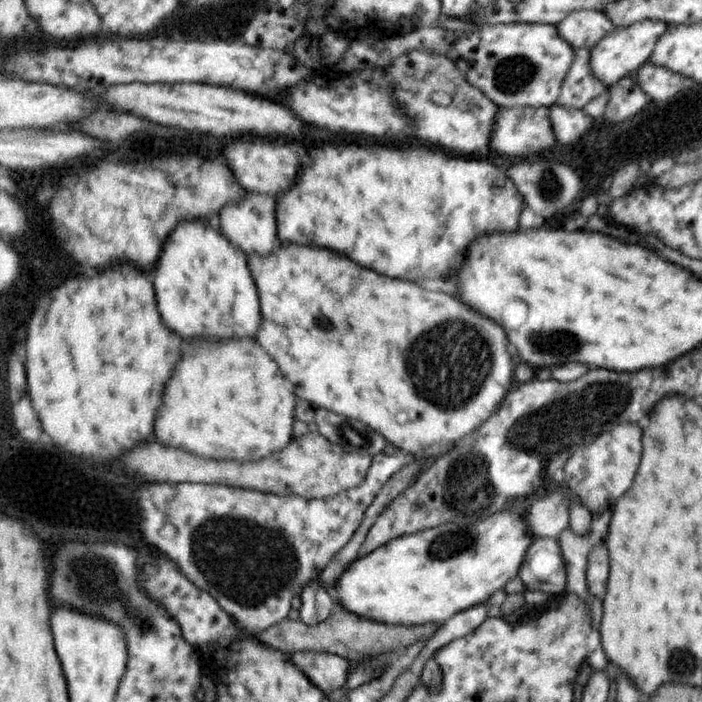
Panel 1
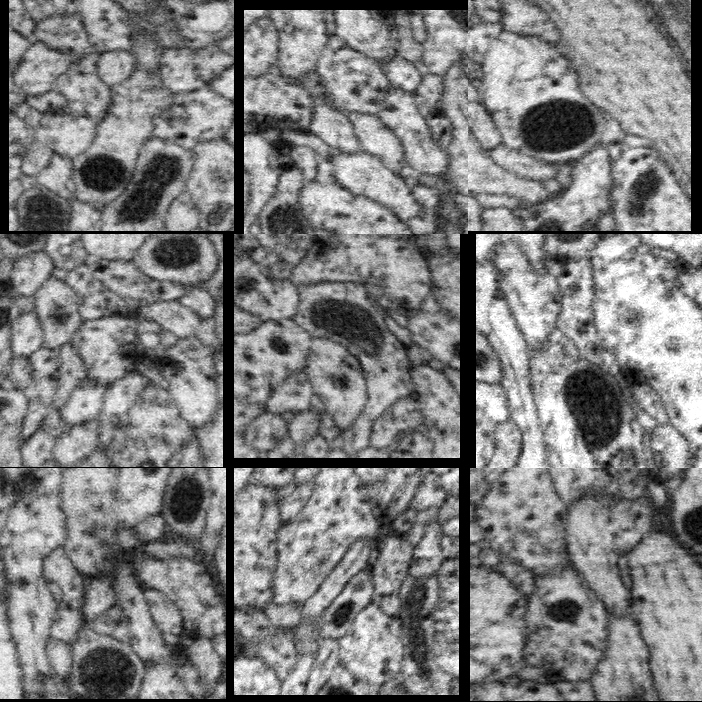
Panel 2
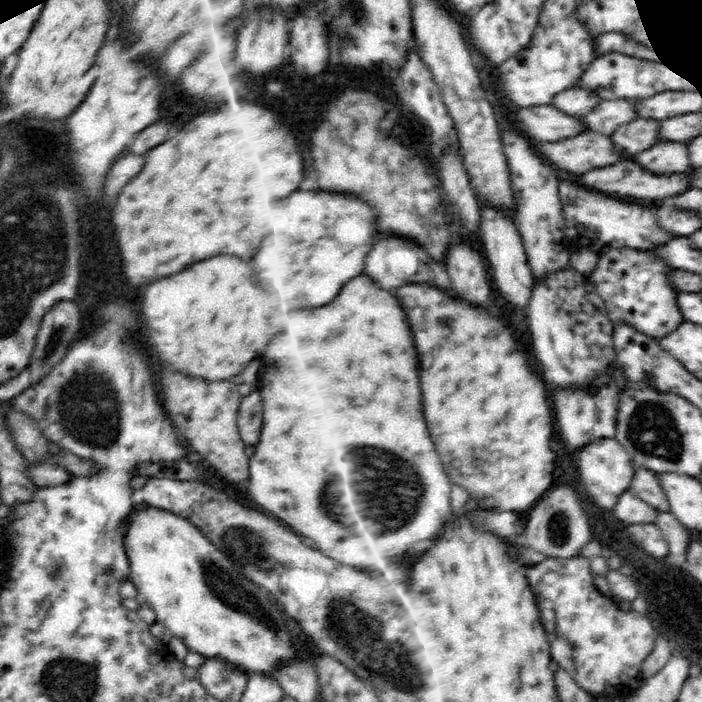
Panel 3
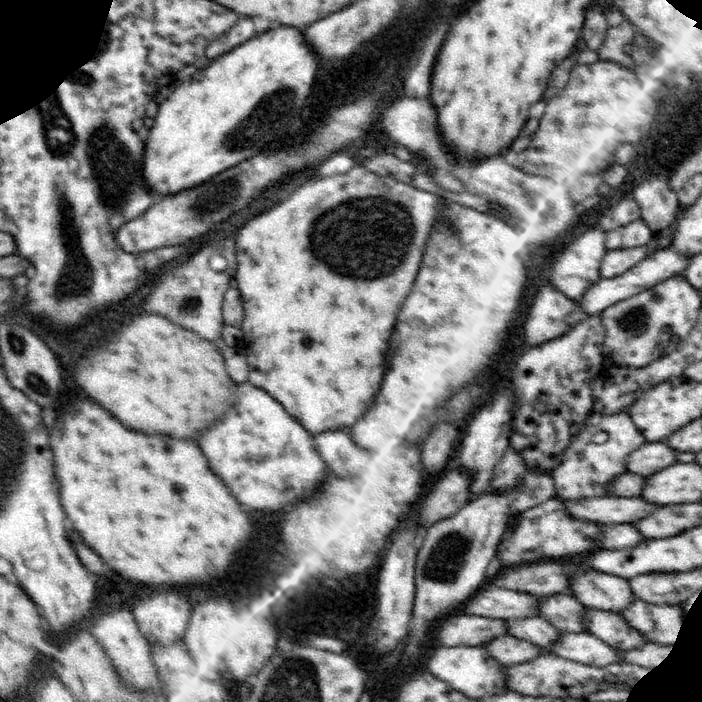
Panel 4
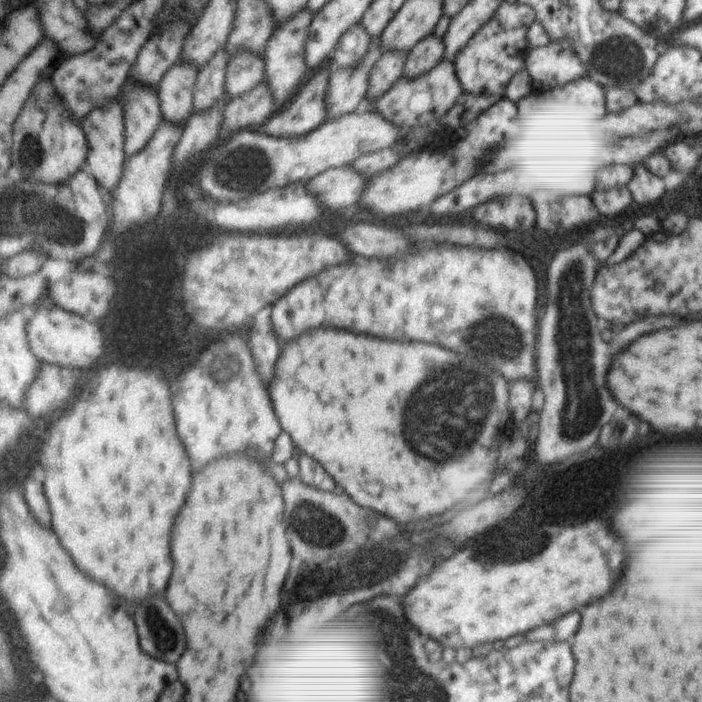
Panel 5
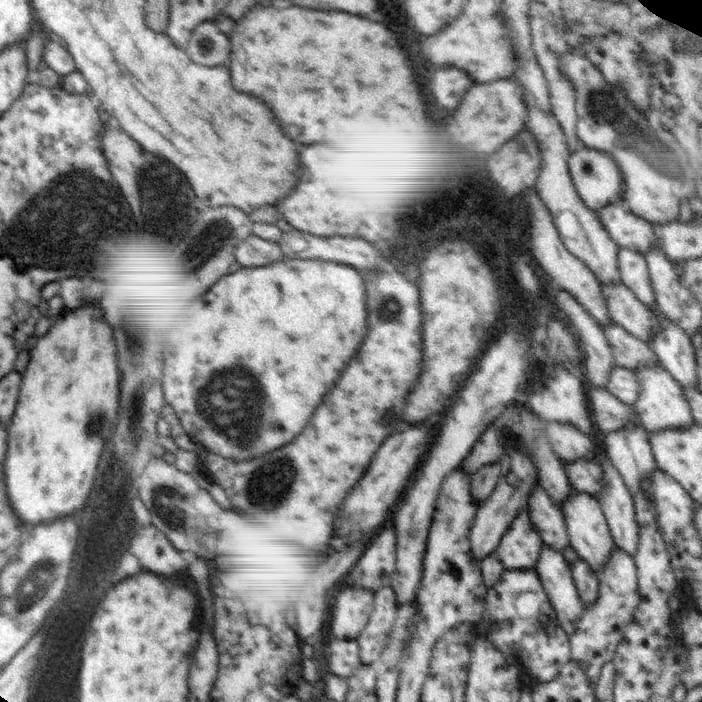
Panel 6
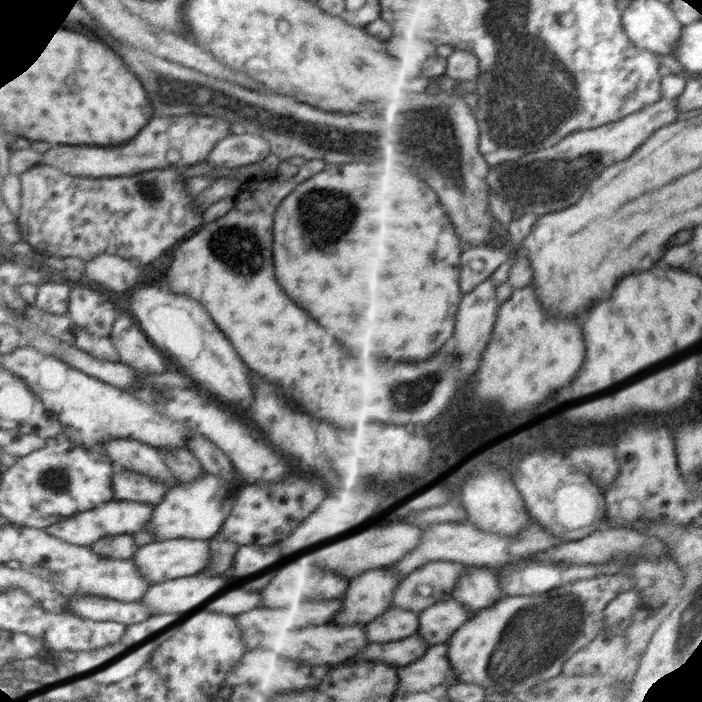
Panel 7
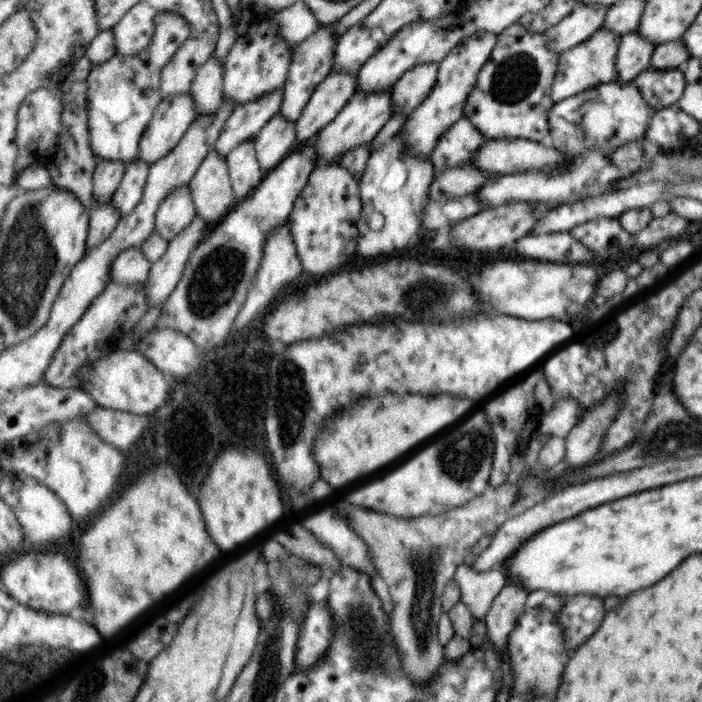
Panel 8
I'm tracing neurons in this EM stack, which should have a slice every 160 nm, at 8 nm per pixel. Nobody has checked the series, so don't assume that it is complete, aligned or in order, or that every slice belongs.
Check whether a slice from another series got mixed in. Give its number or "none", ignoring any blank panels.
2

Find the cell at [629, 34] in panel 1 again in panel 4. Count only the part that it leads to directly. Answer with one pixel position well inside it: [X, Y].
[657, 265]

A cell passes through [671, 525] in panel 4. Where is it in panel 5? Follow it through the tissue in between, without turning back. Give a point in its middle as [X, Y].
[390, 2]

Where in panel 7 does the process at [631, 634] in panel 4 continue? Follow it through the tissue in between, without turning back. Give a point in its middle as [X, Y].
[271, 628]

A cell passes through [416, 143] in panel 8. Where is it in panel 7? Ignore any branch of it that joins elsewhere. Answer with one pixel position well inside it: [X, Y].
[83, 528]

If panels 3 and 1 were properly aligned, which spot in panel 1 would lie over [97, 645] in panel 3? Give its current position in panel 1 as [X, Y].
[478, 676]

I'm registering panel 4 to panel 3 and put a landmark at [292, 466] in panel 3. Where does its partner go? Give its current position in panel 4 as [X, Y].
[282, 266]

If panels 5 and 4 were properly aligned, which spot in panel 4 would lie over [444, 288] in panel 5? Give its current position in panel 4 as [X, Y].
[459, 295]

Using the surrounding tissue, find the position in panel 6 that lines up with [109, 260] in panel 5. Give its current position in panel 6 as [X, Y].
[557, 182]

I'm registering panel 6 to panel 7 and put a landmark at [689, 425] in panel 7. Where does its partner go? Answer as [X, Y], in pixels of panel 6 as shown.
[380, 16]

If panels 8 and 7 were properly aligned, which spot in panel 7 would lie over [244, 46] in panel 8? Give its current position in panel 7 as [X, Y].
[229, 651]

